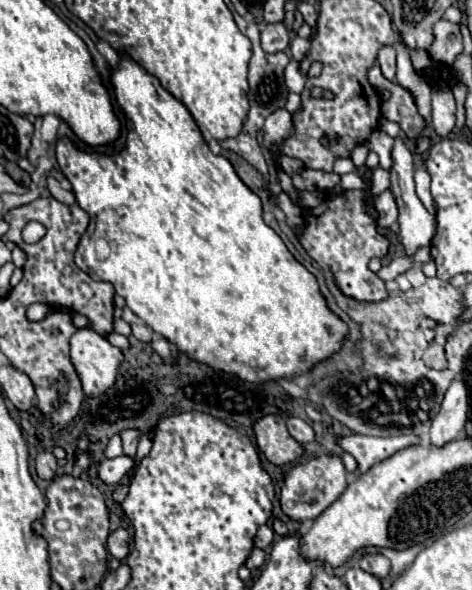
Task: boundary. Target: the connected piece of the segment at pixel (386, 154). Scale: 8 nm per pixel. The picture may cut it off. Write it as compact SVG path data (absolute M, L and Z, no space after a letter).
M376 129L376 131L372 131L372 135L368 137L366 145L368 145L368 149L372 149L372 151L378 153L378 157L380 157L380 167L382 167L382 169L390 171L390 169L394 167L394 161L392 161L392 137L390 137L390 135L386 135L384 131Z

